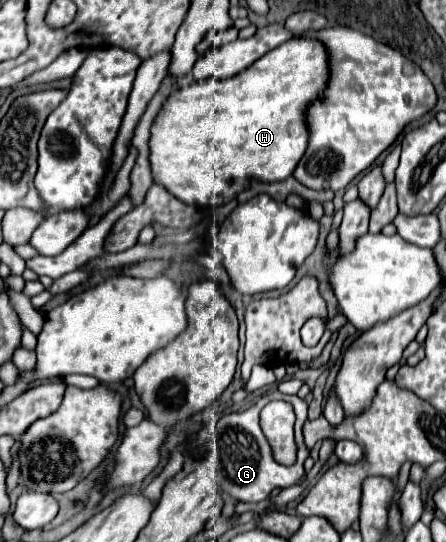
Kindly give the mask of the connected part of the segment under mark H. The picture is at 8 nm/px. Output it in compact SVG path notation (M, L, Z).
M292 38L284 44L280 44L278 48L270 50L260 60L256 60L250 68L242 70L240 74L236 74L228 80L208 78L208 80L192 82L190 86L176 90L166 100L166 110L160 112L162 116L158 116L158 120L156 120L158 124L152 124L152 128L150 128L150 166L152 166L154 180L158 180L168 192L172 192L182 202L186 202L190 206L209 208L228 204L232 198L236 198L236 194L240 194L242 190L248 190L252 180L258 180L258 182L282 182L282 180L286 180L288 176L292 176L292 172L298 166L298 160L304 156L306 144L310 140L310 132L308 132L308 124L306 124L306 110L310 108L310 104L314 100L322 98L328 78L330 78L330 68L328 68L328 50L326 50L326 46L316 38Z

